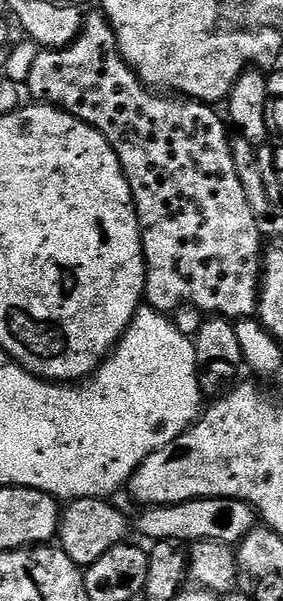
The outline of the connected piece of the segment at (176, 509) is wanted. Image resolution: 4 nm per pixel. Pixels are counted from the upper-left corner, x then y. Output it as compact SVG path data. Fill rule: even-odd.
M193 499L187 503L177 503L171 507L147 507L143 506L132 515L132 527L142 535L147 535L150 541L160 539L181 539L190 545L198 545L203 541L209 541L214 545L237 545L241 543L248 533L252 533L256 526L256 512L239 499Z

